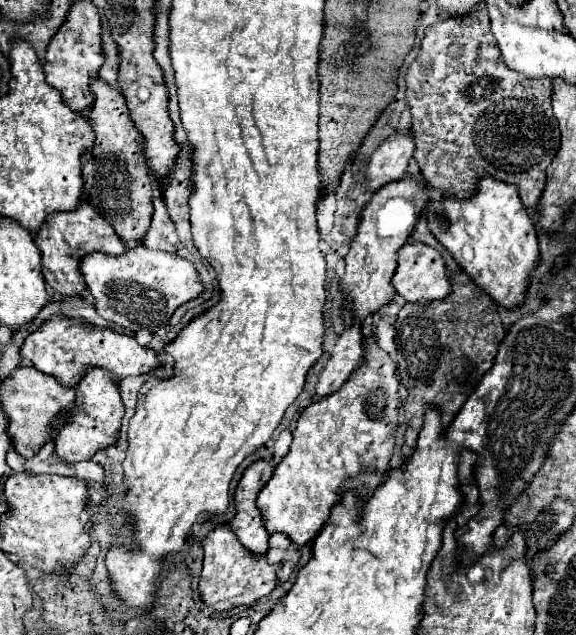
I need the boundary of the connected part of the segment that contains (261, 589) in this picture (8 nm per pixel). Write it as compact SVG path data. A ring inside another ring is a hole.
M217 525L201 541L203 545L203 573L199 579L199 593L211 611L229 611L233 607L249 607L277 587L277 565L269 565L265 555L247 551L229 525Z

